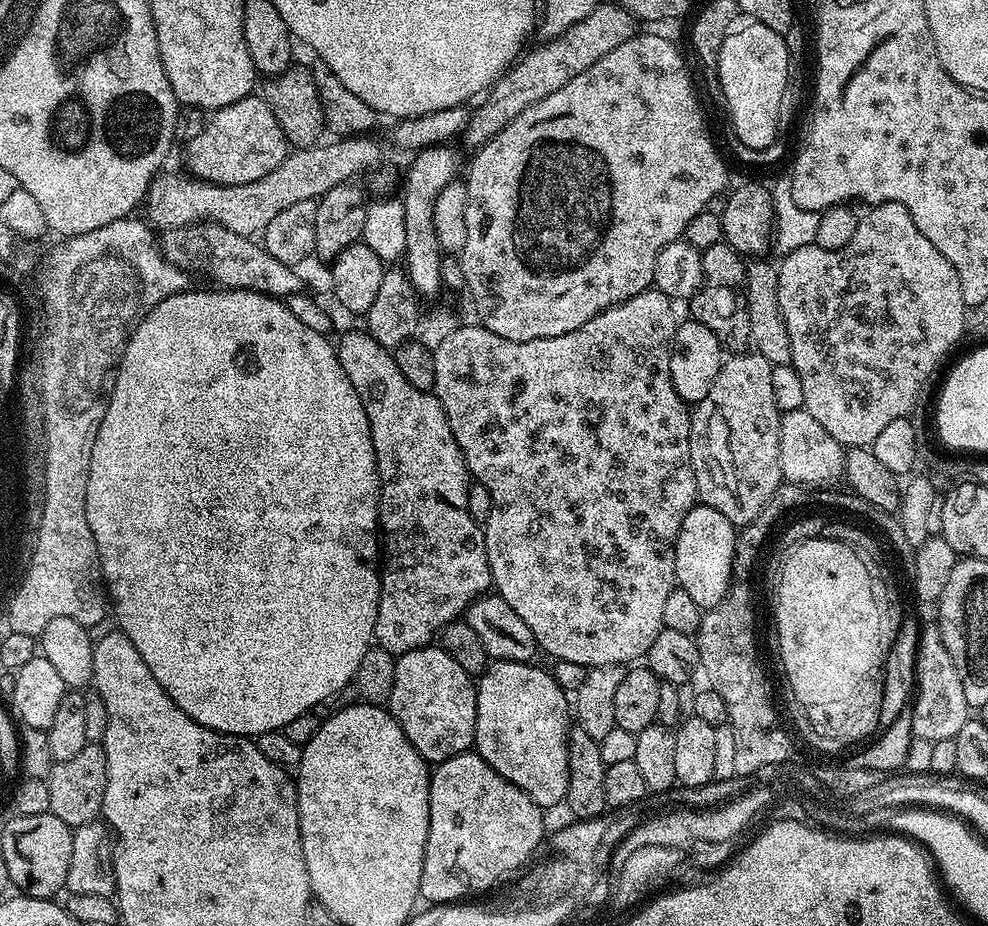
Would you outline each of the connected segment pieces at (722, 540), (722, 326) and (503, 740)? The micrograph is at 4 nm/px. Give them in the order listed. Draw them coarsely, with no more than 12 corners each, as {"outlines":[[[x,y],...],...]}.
{"outlines":[[[701,503],[682,518],[676,583],[701,609],[734,583],[737,525]],[[728,243],[703,249],[691,319],[721,348],[750,344],[745,257]],[[492,660],[475,751],[542,810],[568,789],[570,700]]]}

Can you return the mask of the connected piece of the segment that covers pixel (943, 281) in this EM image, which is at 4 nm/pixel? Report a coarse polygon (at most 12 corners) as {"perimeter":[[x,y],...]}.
{"perimeter":[[898,202],[779,261],[804,409],[845,449],[964,336]]}

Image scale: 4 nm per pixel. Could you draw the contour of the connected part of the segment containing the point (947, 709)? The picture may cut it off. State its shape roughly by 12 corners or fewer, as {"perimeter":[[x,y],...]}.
{"perimeter":[[939,623],[921,627],[913,737],[955,739],[970,718]]}

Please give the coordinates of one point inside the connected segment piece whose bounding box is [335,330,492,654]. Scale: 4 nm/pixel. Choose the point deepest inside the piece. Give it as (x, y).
(434, 564)

